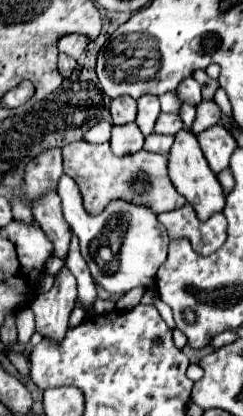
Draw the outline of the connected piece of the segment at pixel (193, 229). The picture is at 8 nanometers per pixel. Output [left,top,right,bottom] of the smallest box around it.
[159,203,227,255]

